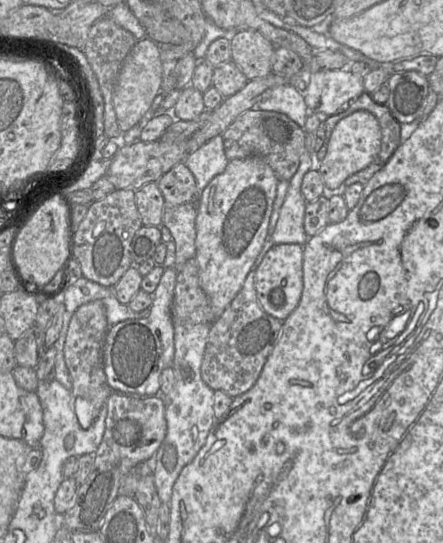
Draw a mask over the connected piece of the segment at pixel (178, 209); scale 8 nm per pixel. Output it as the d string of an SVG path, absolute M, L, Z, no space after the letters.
M183 162L176 164L158 181L157 185L164 198L162 225L167 227L175 242L175 263L177 272L184 264L196 254L196 217L200 203L201 192L198 190L196 180L191 171Z

